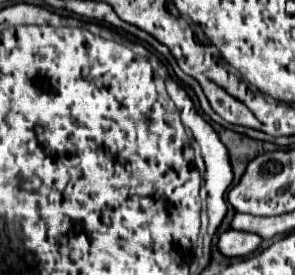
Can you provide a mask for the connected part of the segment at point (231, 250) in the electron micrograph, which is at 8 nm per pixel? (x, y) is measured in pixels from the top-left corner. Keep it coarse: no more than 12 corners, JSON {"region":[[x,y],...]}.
{"region":[[227,230],[217,250],[227,258],[255,252],[261,238]]}

